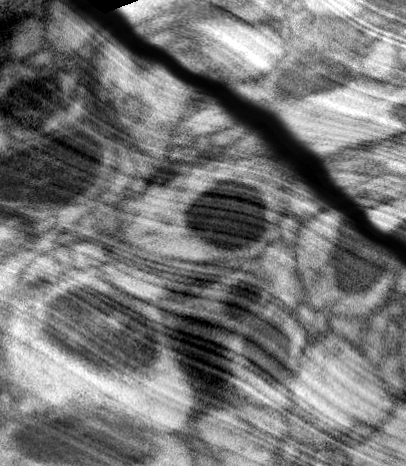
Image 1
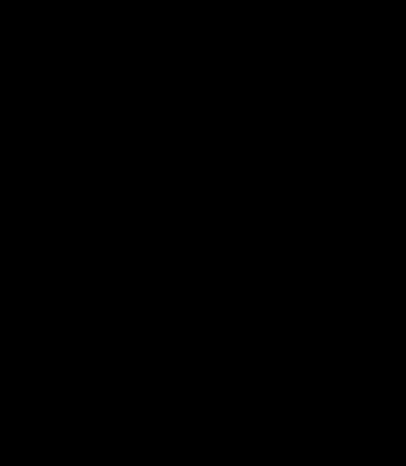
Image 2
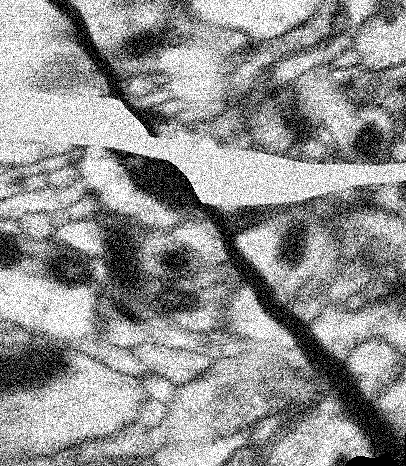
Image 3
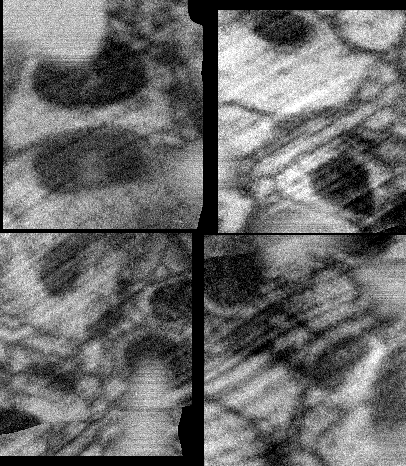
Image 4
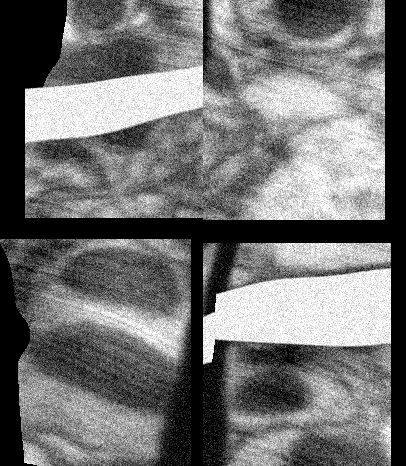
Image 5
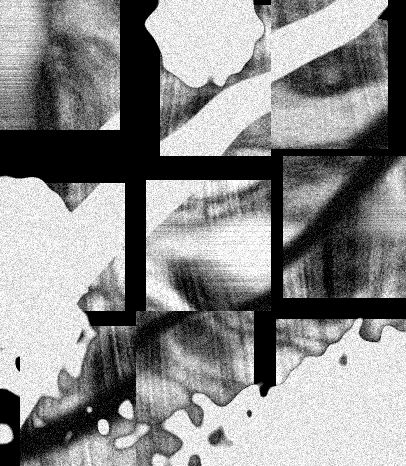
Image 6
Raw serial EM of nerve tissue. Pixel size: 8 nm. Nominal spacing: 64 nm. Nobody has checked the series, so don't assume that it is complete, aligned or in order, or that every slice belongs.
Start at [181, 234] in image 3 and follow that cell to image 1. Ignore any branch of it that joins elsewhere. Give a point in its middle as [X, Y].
[280, 267]

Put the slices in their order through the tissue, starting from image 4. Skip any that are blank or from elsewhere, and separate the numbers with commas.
4, 5, 1, 6, 3

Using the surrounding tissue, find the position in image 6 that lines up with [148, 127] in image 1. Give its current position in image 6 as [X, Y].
[107, 78]

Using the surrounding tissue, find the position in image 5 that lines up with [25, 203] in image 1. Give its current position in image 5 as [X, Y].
[98, 142]

